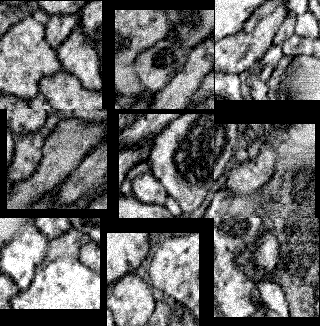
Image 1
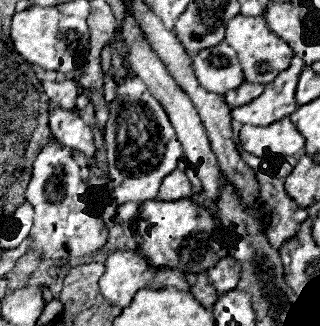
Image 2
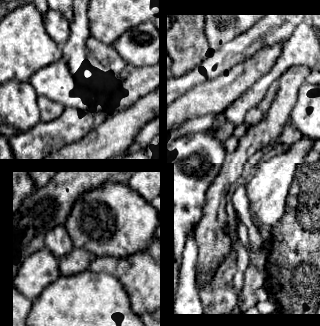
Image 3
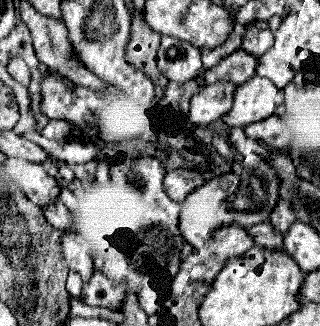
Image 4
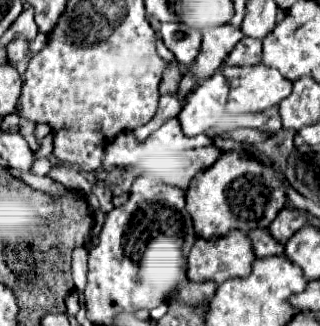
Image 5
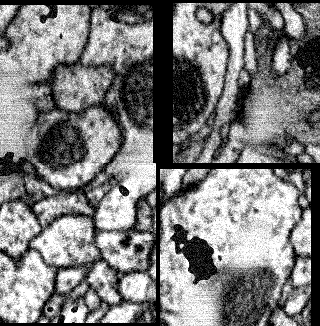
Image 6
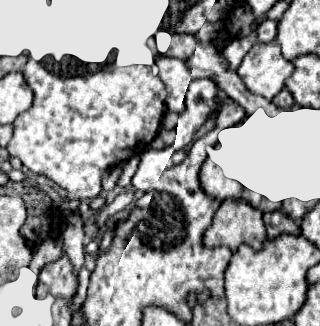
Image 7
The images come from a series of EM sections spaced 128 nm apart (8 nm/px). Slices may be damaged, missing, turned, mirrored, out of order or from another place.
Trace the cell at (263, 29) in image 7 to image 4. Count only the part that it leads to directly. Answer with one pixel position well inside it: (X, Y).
(239, 68)

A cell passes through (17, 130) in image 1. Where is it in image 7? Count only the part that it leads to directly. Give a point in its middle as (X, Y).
(315, 84)

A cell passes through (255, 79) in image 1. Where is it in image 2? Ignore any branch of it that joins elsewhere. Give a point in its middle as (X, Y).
(65, 95)

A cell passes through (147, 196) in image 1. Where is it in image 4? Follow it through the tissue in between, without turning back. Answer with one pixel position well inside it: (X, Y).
(179, 183)

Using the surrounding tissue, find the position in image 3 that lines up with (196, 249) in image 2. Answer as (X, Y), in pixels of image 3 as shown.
(102, 233)

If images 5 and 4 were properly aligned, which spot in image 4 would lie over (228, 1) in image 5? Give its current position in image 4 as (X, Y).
(224, 14)

